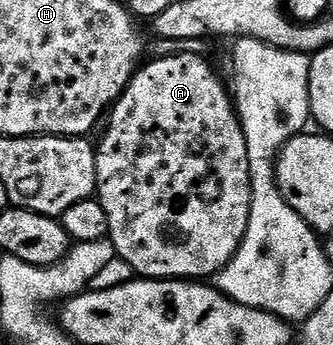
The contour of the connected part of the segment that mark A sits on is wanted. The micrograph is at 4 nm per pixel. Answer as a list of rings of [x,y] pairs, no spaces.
[[[176,54],[171,57],[155,56],[155,61],[147,60],[134,74],[122,96],[114,102],[108,113],[107,129],[101,134],[102,142],[97,142],[94,158],[98,188],[96,199],[104,207],[110,228],[108,240],[114,244],[117,256],[125,259],[135,274],[142,279],[210,279],[219,273],[236,255],[244,235],[248,231],[252,187],[248,167],[248,143],[244,139],[242,124],[238,121],[238,111],[234,107],[231,94],[222,86],[220,78],[214,74],[207,58],[200,54]]]

